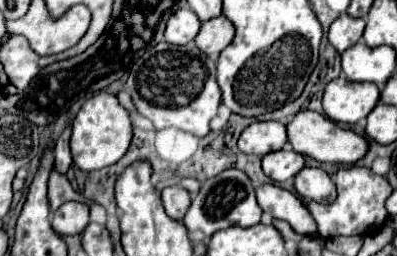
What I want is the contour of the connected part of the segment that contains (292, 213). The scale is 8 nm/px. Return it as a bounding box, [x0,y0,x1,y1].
[255,184,317,236]

